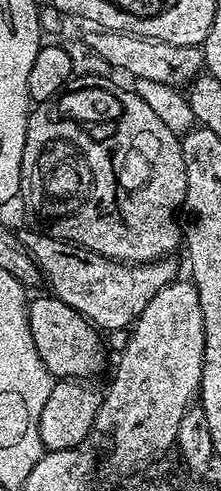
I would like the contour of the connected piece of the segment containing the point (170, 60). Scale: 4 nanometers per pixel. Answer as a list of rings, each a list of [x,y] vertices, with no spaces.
[[[96,28],[90,32],[92,33],[84,38],[84,42],[91,51],[104,58],[114,70],[122,70],[133,79],[145,78],[182,88],[189,85],[205,67],[203,49],[200,46],[174,45],[160,39],[140,38],[135,34],[103,28]]]

